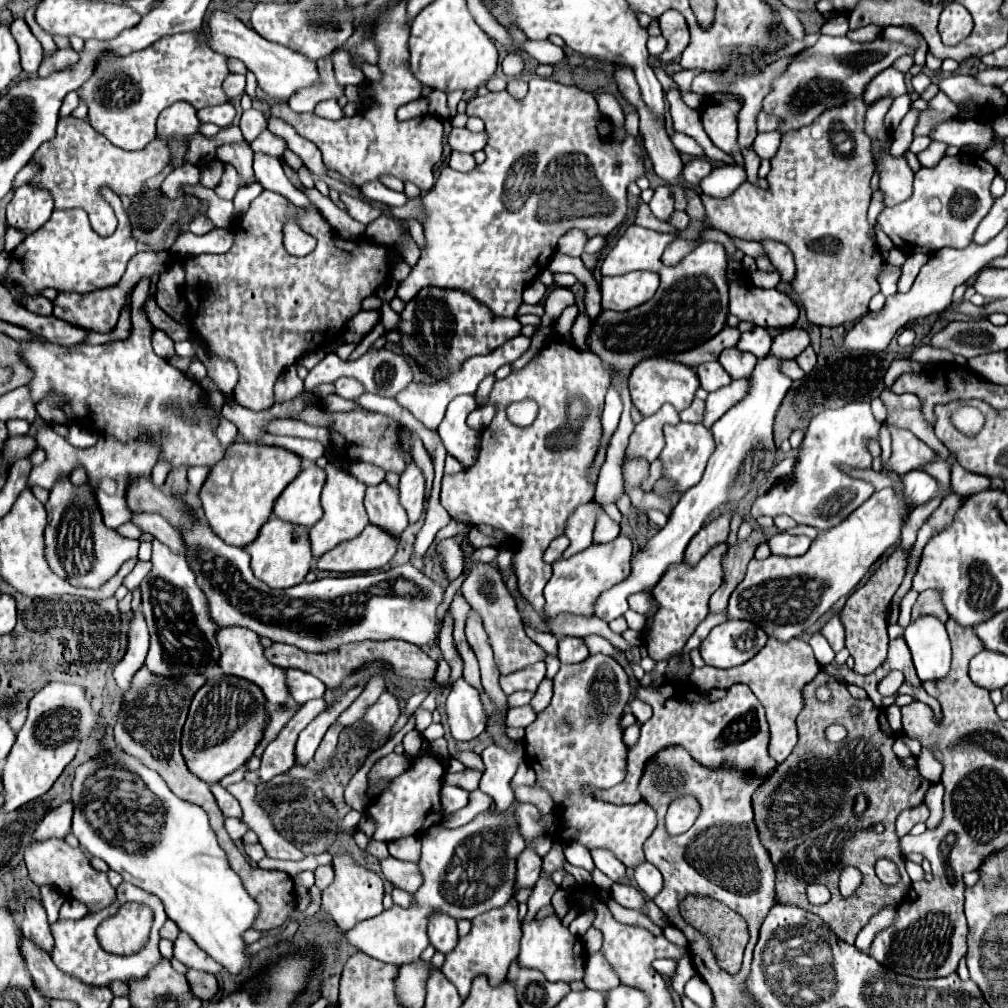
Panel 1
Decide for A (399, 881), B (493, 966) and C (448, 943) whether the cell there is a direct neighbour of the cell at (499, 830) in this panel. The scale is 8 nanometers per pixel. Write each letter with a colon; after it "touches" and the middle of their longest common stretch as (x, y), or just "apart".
A: touches (421, 877)
B: touches (493, 908)
C: touches (429, 918)

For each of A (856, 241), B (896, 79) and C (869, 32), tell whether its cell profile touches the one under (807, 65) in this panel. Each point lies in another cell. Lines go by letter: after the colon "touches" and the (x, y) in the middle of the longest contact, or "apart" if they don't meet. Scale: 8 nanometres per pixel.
A: touches (822, 114)
B: touches (873, 77)
C: touches (861, 41)

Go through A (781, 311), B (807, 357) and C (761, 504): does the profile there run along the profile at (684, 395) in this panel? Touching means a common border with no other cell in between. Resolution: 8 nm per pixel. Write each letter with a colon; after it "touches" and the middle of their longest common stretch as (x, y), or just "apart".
A: apart
B: apart
C: apart

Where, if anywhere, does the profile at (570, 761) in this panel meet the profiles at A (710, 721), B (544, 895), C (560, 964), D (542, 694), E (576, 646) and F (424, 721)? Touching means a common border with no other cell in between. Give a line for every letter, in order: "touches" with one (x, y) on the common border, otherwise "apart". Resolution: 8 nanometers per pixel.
A: touches (611, 787)
B: apart
C: apart
D: touches (551, 697)
E: touches (577, 662)
F: apart

